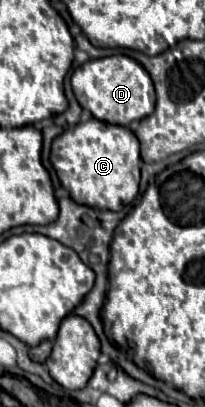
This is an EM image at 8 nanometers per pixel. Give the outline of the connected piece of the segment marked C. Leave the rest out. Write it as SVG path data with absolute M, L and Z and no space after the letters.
M99 119L79 123L75 129L63 131L51 145L51 165L61 185L71 193L73 201L93 205L97 209L119 211L129 205L139 191L139 139L123 125L111 125Z

